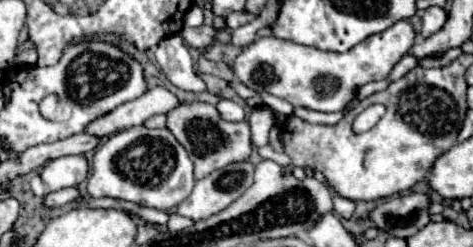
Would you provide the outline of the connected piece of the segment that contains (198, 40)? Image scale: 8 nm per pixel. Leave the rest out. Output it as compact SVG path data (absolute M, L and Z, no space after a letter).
M201 25L197 29L183 29L181 31L181 37L185 39L185 43L189 47L195 47L195 49L205 49L207 45L211 45L211 41L215 39L215 29L213 27L207 27L207 25Z

